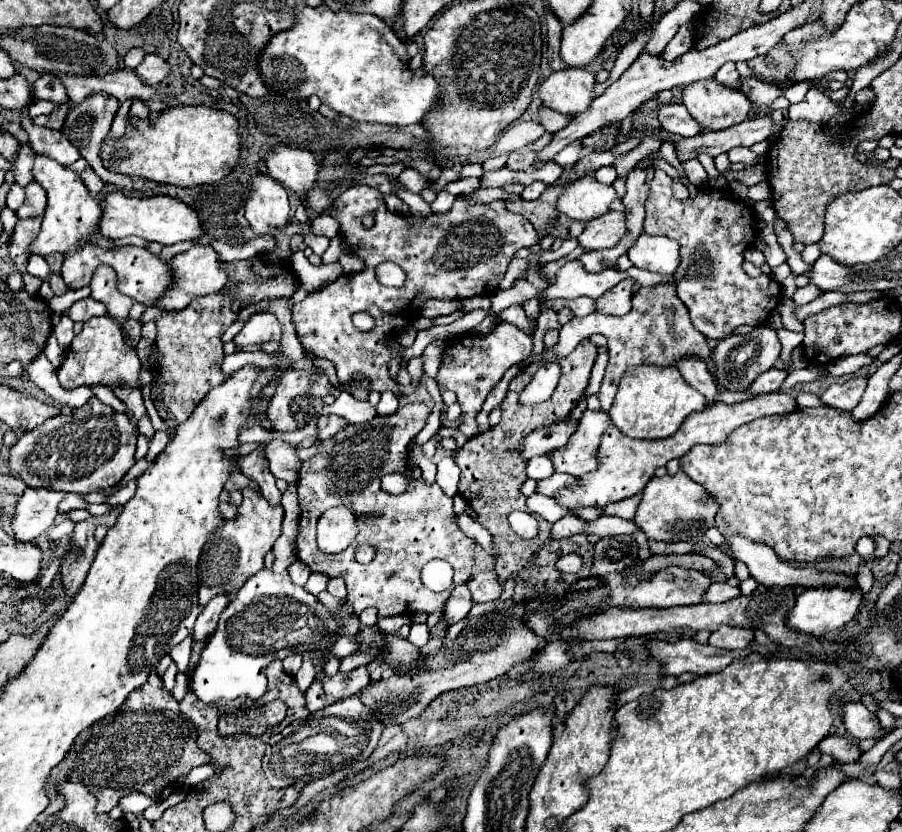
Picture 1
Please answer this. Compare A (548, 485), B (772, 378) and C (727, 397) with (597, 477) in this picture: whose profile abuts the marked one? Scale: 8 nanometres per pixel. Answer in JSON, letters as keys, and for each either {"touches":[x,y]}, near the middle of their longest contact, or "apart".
{"A":{"touches":[565,487]},"B":{"touches":[766,392]},"C":{"touches":[735,402]}}

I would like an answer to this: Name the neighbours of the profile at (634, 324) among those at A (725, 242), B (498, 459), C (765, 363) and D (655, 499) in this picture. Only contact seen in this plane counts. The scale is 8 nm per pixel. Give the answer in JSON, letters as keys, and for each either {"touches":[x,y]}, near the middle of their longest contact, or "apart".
{"A":{"touches":[688,312]},"B":{"touches":[575,348]},"C":{"touches":[711,360]},"D":"apart"}

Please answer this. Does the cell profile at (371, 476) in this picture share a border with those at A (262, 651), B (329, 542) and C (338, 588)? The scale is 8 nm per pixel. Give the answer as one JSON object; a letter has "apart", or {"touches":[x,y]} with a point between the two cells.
{"A":{"touches":[298,519]},"B":{"touches":[316,527]},"C":{"touches":[344,582]}}

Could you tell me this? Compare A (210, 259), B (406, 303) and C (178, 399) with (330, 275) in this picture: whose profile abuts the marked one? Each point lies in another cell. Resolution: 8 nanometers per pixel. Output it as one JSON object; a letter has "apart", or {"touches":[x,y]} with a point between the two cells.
{"A":"apart","B":{"touches":[326,285]},"C":{"touches":[294,272]}}

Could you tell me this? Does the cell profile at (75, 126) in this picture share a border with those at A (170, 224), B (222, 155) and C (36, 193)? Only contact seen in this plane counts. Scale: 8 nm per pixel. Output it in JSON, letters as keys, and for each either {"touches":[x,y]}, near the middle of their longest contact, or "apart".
{"A":{"touches":[125,192]},"B":{"touches":[105,166]},"C":"apart"}

